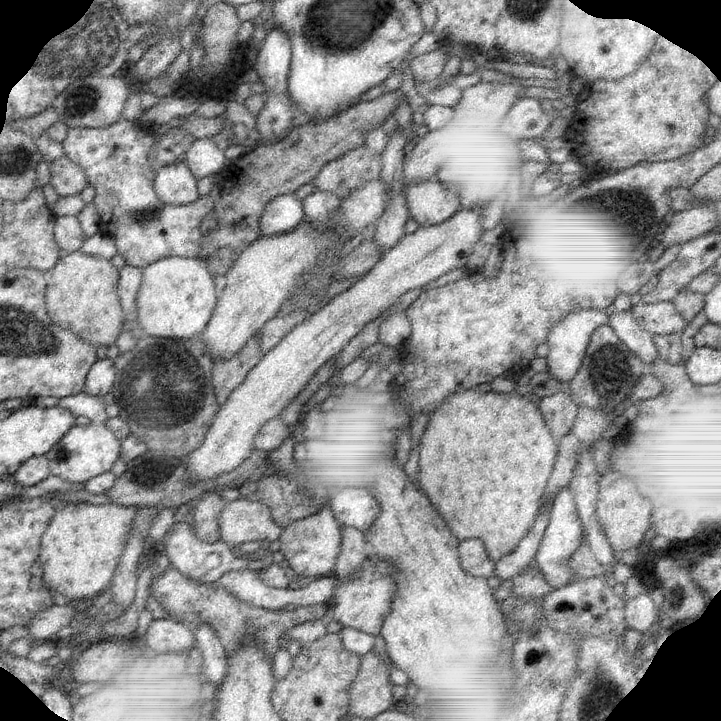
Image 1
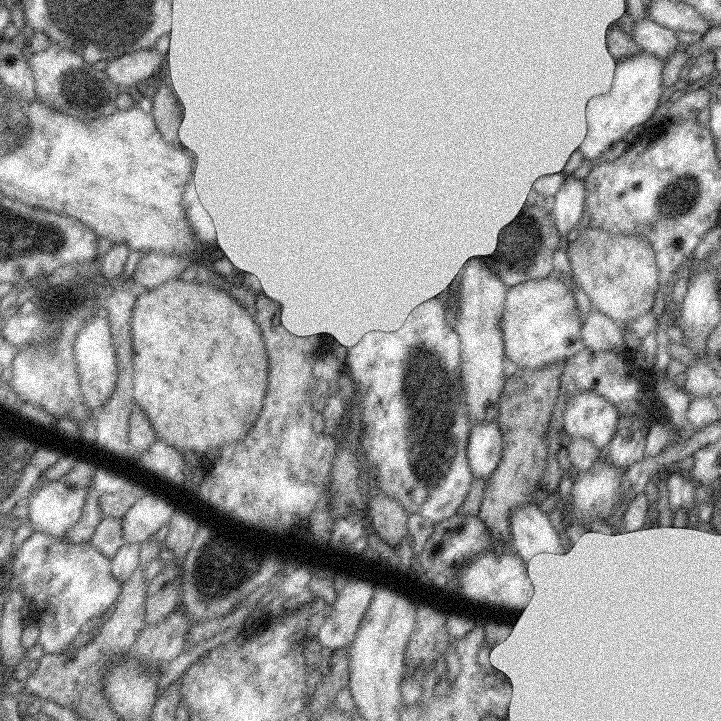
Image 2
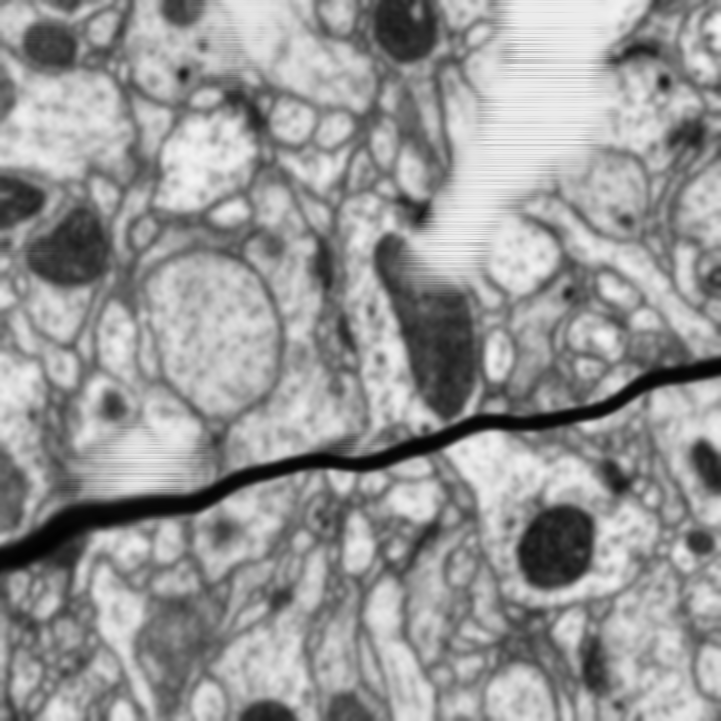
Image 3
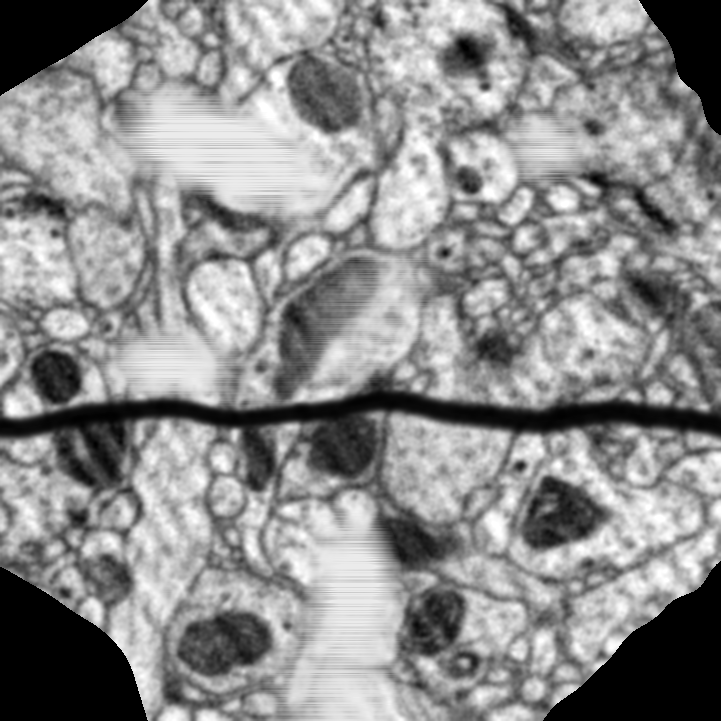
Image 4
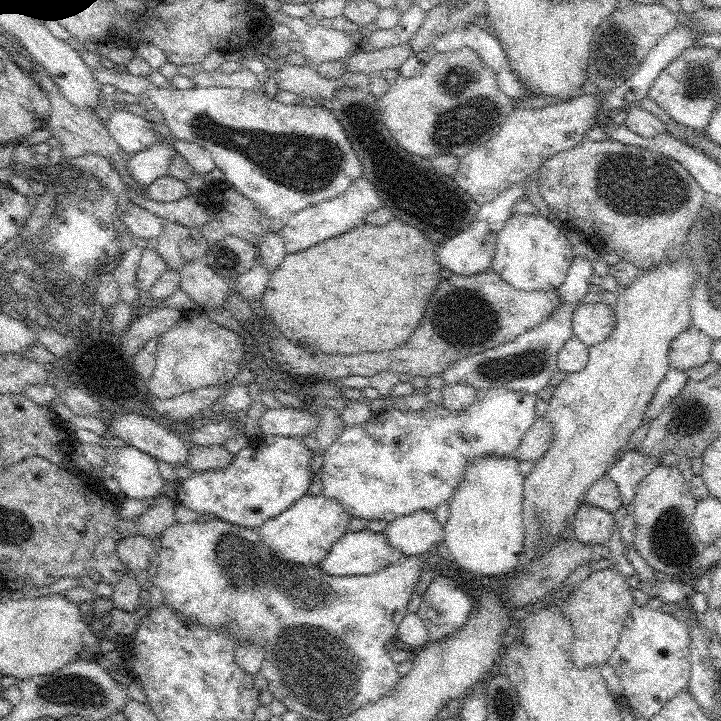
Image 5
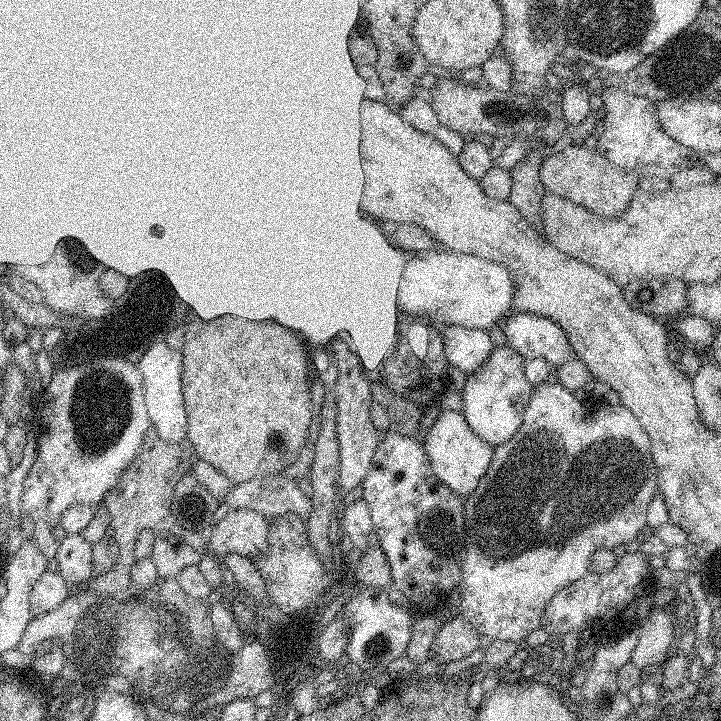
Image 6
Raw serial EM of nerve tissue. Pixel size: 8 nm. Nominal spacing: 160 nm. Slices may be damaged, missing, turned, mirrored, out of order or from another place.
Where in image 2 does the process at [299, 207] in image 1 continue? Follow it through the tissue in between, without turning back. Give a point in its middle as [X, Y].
[485, 444]

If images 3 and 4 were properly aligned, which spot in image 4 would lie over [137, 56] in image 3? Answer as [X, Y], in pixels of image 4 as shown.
[264, 656]

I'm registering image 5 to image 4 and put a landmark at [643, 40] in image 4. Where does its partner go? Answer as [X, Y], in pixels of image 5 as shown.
[7, 594]

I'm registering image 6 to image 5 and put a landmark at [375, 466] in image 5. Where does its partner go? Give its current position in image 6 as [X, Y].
[412, 394]

